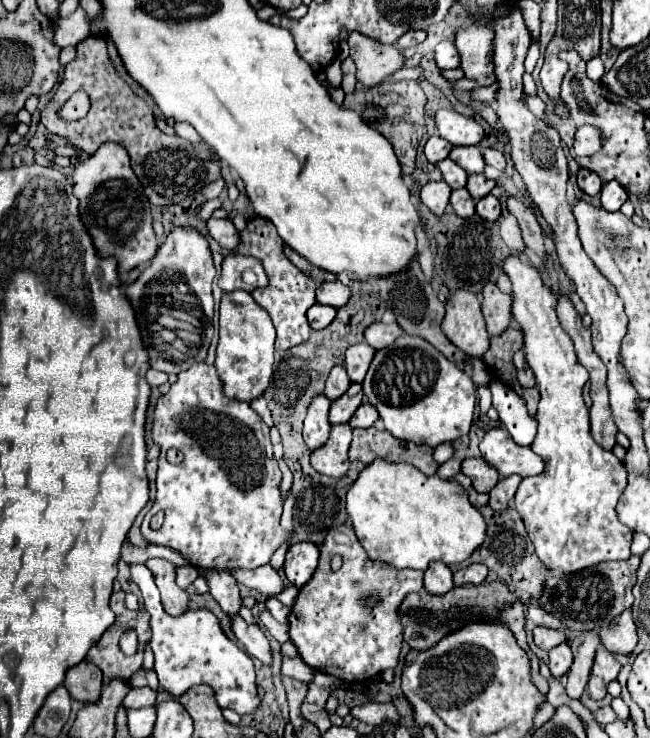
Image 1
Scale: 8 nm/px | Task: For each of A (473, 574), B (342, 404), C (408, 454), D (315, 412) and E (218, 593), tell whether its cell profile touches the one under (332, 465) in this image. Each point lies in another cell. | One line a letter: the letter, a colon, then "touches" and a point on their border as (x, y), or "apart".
A: apart
B: touches (340, 423)
C: touches (349, 446)
D: touches (324, 442)
E: apart

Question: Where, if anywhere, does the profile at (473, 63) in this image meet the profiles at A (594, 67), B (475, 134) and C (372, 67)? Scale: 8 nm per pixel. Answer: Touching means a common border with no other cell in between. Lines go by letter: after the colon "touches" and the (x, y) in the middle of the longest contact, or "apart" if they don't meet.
A: apart
B: apart
C: apart

